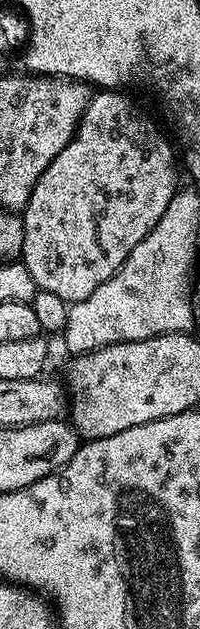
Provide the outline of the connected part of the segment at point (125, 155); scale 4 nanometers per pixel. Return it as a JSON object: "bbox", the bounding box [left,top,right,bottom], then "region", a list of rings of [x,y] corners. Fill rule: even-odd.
{"bbox":[20,88,180,304],"region":[[[102,88],[91,97],[90,103],[84,108],[82,118],[78,121],[78,127],[72,140],[66,145],[64,152],[60,152],[60,156],[56,156],[52,160],[52,164],[48,164],[48,168],[44,168],[40,180],[36,180],[36,188],[32,188],[32,196],[28,200],[25,210],[20,214],[24,228],[24,244],[20,260],[28,268],[28,272],[32,272],[32,280],[39,290],[53,292],[67,304],[84,300],[84,296],[92,296],[92,292],[96,292],[96,288],[100,288],[100,284],[104,284],[104,280],[108,280],[122,267],[124,260],[128,260],[132,248],[136,248],[136,244],[140,244],[140,240],[144,240],[144,236],[148,236],[148,232],[152,232],[152,228],[156,228],[160,216],[164,216],[164,208],[168,208],[172,196],[180,186],[178,170],[174,167],[174,150],[170,147],[169,140],[158,131],[157,124],[148,115],[138,114],[137,104],[126,94],[129,93],[119,92],[114,88]]]}

